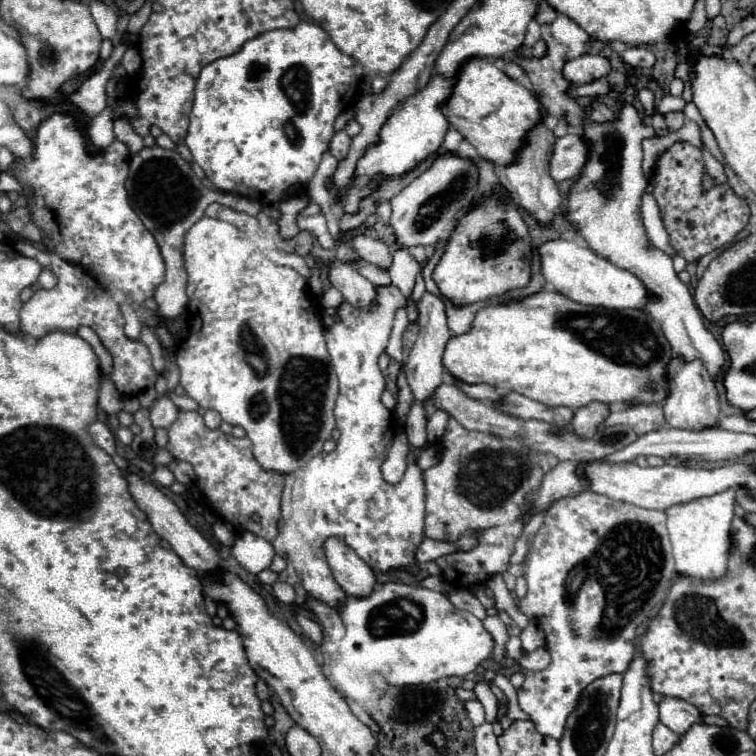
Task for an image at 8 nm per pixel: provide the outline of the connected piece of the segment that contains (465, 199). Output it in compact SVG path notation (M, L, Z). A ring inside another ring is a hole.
M440 156L434 164L412 180L398 196L390 200L392 216L390 226L396 234L396 244L404 250L414 246L434 246L438 240L446 240L454 222L468 210L474 200L478 186L478 168L468 158L460 156Z

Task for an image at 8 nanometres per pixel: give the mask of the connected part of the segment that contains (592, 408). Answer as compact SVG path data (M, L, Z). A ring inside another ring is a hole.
M592 402L588 406L578 408L572 420L572 428L578 434L578 438L590 438L590 434L594 434L594 430L598 430L598 426L604 422L604 414L608 412L610 408L602 402Z

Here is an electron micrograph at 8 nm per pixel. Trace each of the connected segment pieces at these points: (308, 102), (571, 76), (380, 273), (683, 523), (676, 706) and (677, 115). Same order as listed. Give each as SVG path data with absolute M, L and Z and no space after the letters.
M300 22L294 28L286 28L286 30L270 30L264 32L252 40L248 40L236 54L218 58L210 64L206 64L196 80L196 98L194 98L194 106L192 106L192 114L190 114L190 128L186 134L184 144L190 148L194 162L206 172L206 176L212 180L212 184L222 190L222 192L234 192L240 194L244 198L256 200L260 204L278 204L280 200L288 198L288 196L300 196L306 192L308 182L312 180L322 154L328 150L330 138L334 134L334 120L336 116L346 110L354 100L356 100L356 90L358 90L358 80L364 74L362 64L354 62L350 56L342 54L334 42L330 42L330 36L318 26L318 24L310 24L310 22Z
M584 54L580 58L568 60L564 66L564 78L576 86L594 82L606 76L608 72L610 72L610 62L604 56L596 56L596 54Z
M354 262L352 264L364 278L368 278L372 284L376 284L376 286L390 286L392 282L390 282L390 276L388 276L388 272L386 270L382 270L382 268L378 268L378 266L374 266L374 264L368 264L368 262Z
M726 490L722 494L698 498L688 504L678 504L666 510L668 532L670 532L678 576L716 580L726 574L728 556L730 556L730 526L732 526L734 504L736 504L734 494L736 490Z
M664 698L660 702L660 722L668 726L674 734L682 736L694 722L704 722L702 714L690 702L682 702L680 698Z
M670 112L670 114L666 114L664 118L666 118L666 124L668 124L668 130L670 130L670 132L682 128L682 124L684 124L684 120L686 120L686 116L684 116L682 112Z

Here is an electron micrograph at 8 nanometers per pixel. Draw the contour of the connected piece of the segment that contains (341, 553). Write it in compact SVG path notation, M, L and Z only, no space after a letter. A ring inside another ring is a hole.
M328 538L324 542L324 554L336 582L348 596L354 594L354 598L358 598L358 594L370 594L370 590L374 590L376 576L372 568L360 560L358 554L354 554L354 550L350 550L342 540Z

